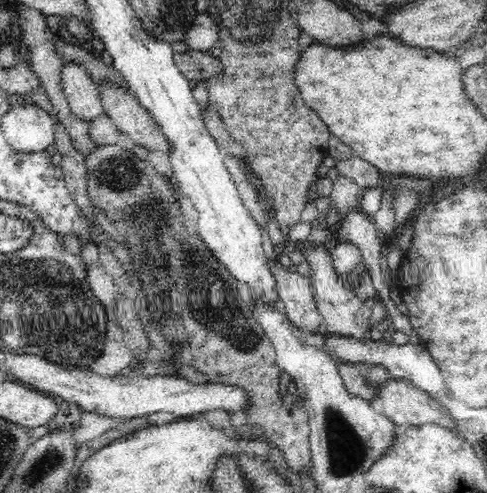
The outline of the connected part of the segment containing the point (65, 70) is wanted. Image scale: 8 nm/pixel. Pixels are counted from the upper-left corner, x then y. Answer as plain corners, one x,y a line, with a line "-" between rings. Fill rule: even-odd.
69,60
62,67
62,86
73,114
89,123
103,112
101,92
97,82
77,62

